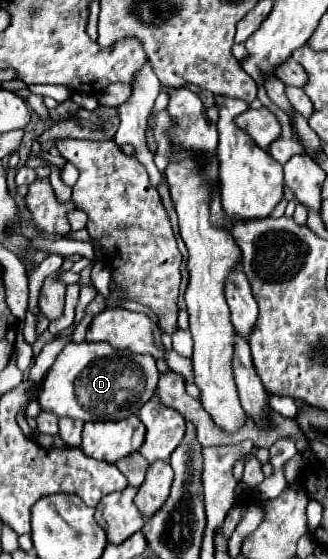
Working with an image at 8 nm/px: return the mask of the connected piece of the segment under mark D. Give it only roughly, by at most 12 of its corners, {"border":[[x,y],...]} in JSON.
{"border":[[67,344],[37,402],[71,420],[123,420],[155,392],[151,356]]}

